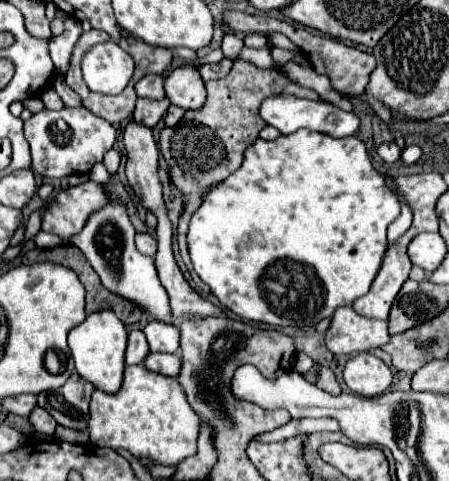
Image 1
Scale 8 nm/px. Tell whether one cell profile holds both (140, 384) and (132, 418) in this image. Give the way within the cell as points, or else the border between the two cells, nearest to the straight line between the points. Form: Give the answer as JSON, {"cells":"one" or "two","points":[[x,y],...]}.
{"cells":"one","points":[[132,386],[144,415]]}

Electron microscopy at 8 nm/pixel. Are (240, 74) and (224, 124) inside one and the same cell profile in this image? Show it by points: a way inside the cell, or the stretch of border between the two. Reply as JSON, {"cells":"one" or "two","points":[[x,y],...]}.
{"cells":"one","points":[[226,122]]}

